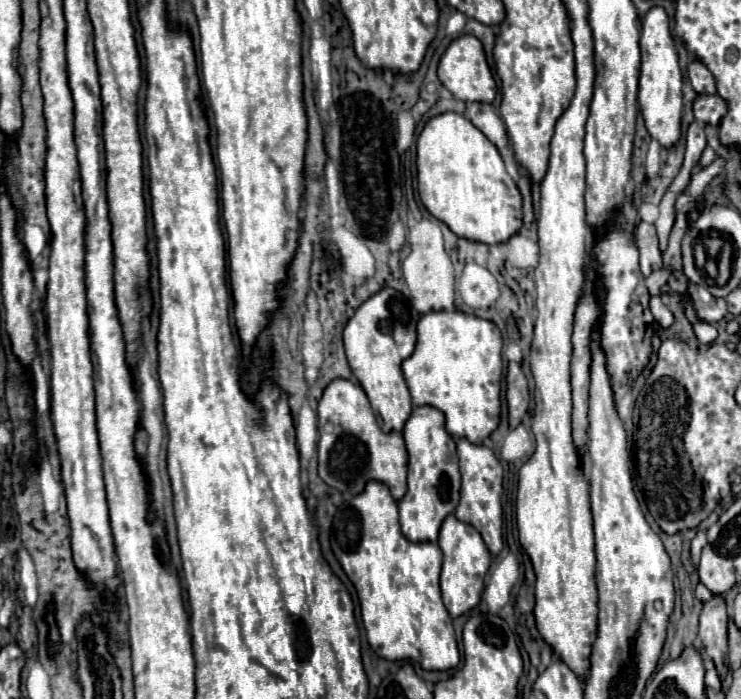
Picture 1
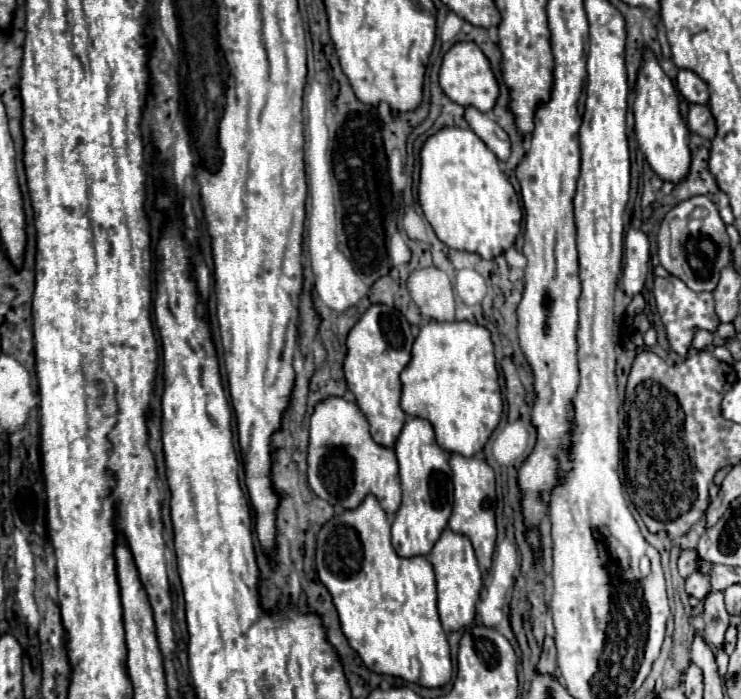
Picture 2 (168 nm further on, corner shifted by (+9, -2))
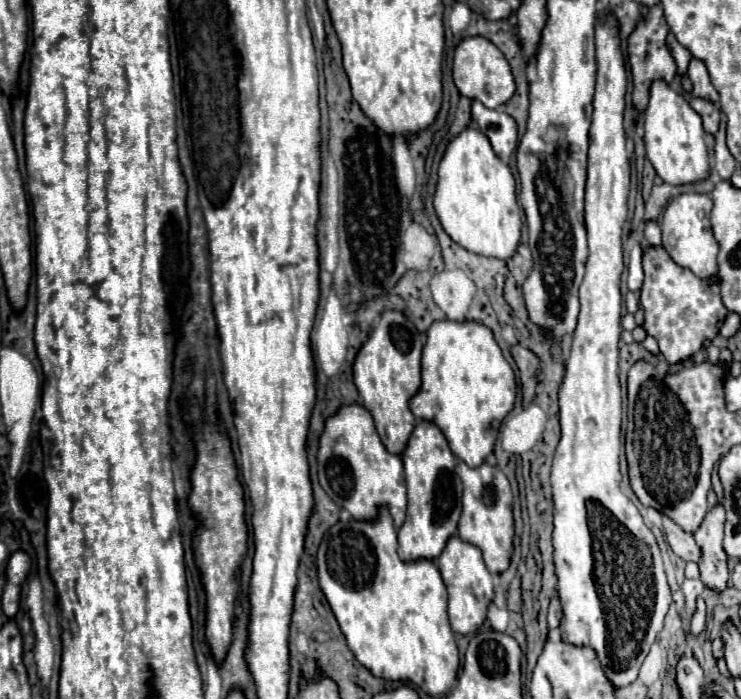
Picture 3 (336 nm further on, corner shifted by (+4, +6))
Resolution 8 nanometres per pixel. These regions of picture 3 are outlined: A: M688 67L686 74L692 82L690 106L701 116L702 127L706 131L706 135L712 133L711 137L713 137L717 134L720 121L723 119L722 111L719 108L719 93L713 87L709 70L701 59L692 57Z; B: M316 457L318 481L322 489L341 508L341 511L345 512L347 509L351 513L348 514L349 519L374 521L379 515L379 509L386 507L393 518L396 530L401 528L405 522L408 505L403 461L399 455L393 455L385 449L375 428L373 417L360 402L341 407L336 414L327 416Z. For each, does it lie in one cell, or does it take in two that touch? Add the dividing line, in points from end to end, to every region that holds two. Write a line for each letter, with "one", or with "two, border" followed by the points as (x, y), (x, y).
A: two, border (691, 96), (705, 98), (718, 106)
B: one

